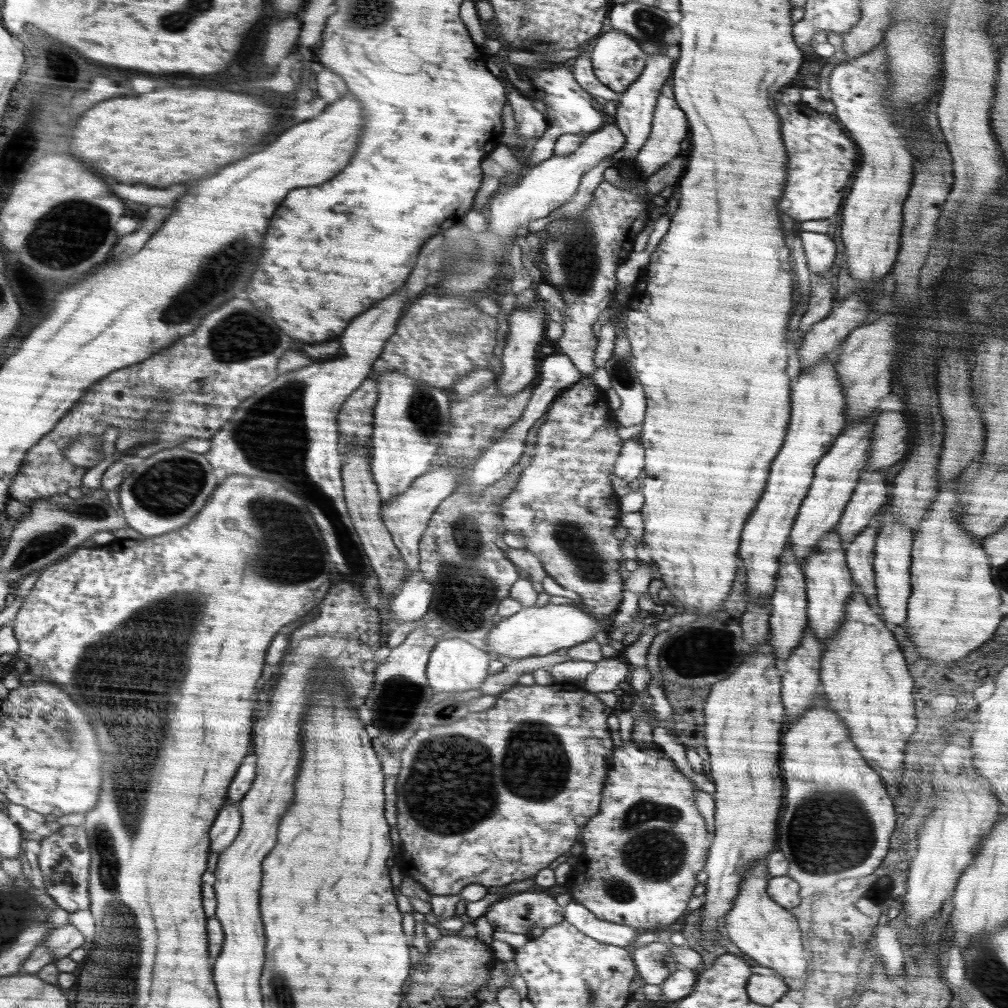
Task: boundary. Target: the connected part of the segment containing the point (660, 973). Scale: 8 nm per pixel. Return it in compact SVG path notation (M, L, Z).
M664 941L652 942L630 950L638 978L646 984L661 985L670 974L683 965L676 963L670 952L670 944Z

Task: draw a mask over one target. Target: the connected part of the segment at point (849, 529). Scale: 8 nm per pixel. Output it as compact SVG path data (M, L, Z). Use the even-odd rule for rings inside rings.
M862 470L856 489L852 493L840 522L834 531L840 536L844 550L854 540L870 519L891 502L886 490L886 471L866 472Z

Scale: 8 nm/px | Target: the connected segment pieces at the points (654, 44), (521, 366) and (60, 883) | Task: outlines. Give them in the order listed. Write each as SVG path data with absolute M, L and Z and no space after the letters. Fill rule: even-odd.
M640 2L614 4L609 11L612 28L638 40L647 55L667 51L672 44L679 44L679 12L664 12L656 5Z
M537 298L535 302L530 304L530 307L517 306L508 316L509 333L507 334L506 346L501 359L503 371L495 379L500 394L504 394L504 396L518 394L536 377L538 372L535 370L535 356L536 351L540 350L540 343L549 322L546 312L548 306L547 302Z
M62 826L62 828L40 841L41 852L37 856L40 870L43 874L44 888L48 895L69 913L78 910L89 909L91 894L88 884L88 876L91 876L92 850L90 848L90 836L80 826Z

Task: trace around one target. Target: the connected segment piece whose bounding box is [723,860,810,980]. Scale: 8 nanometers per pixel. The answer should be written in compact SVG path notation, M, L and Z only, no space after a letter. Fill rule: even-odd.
M765 860L752 864L744 874L740 892L734 900L732 910L723 917L724 928L729 939L754 963L774 970L786 978L800 978L809 973L809 955L805 947L805 934L798 927L798 921L789 909L782 908L768 896L768 868Z

